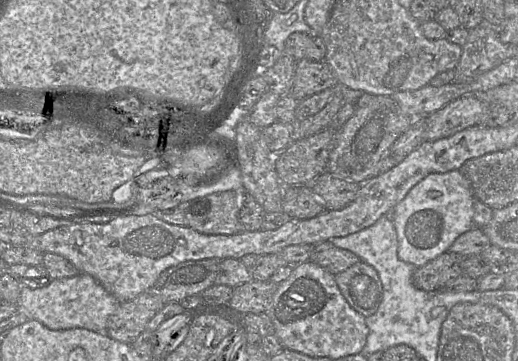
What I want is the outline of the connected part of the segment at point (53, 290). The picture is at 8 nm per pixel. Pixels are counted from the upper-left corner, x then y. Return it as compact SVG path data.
M79 273L70 278L52 279L47 285L32 289L21 286L19 310L52 330L83 328L105 332L107 320L120 302L108 293L91 275Z

